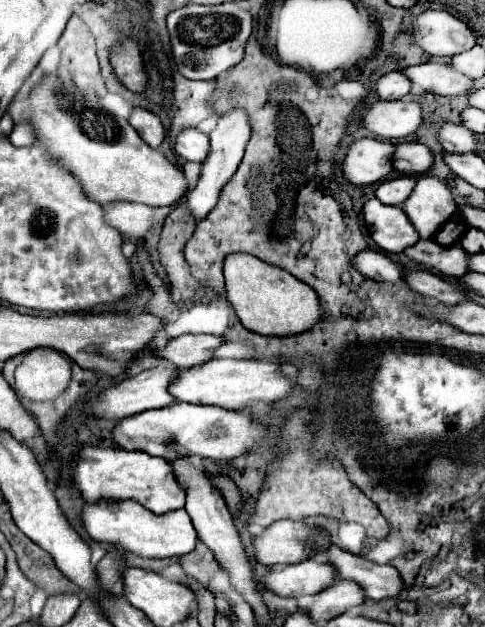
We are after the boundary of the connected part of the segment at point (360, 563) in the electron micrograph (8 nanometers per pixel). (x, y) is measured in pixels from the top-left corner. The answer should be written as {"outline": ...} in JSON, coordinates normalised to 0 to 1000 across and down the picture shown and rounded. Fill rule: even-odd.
{"outline":[[[689,868],[668,880],[668,887],[689,903],[693,919],[701,925],[734,928],[751,941],[755,954],[788,957],[800,951],[816,951],[833,938],[821,909],[804,900],[771,900],[746,887],[701,877]]]}

